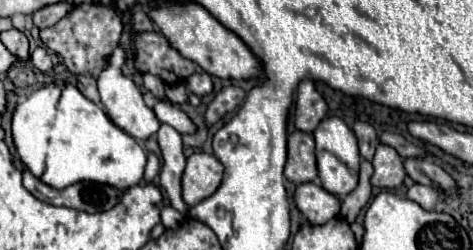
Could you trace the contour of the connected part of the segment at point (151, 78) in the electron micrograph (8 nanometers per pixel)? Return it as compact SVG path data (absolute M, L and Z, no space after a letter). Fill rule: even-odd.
M145 74L143 76L143 84L145 84L145 88L149 90L149 92L153 92L153 96L157 96L157 98L165 98L165 84L163 84L163 80L159 78L159 76L155 76L155 74Z

